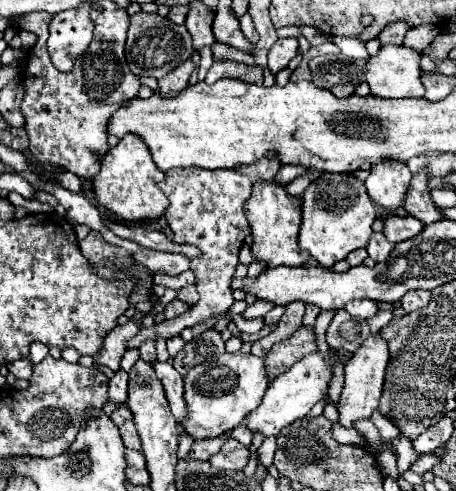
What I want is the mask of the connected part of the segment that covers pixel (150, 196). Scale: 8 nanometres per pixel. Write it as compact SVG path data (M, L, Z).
M134 134L124 136L114 148L108 150L108 154L102 160L100 172L90 180L92 192L96 202L108 210L112 216L124 222L138 222L138 220L150 220L164 214L168 206L168 198L158 190L156 180L162 180L164 172L158 170L152 162L152 156L142 144L142 140Z

